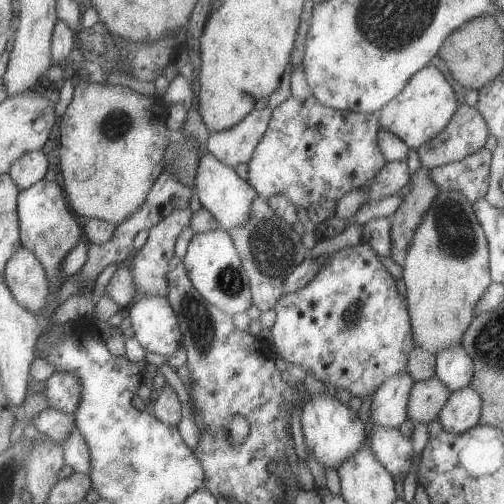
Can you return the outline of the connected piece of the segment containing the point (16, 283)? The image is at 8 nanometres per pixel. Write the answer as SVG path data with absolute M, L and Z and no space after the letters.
M20 246L10 257L2 277L16 302L30 312L39 313L47 306L51 290L46 271L27 248Z

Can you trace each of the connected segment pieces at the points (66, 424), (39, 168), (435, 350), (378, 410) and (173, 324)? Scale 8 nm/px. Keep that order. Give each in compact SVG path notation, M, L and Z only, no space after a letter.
M52 407L42 410L31 420L31 430L38 434L47 434L56 443L69 435L75 426L75 417L71 413Z
M42 150L30 151L16 160L8 173L17 187L22 190L30 188L39 180L44 179L50 172L48 166L50 166L50 162Z
M439 191L415 230L402 268L416 346L436 356L450 345L462 344L464 333L476 316L476 305L493 282L485 230L473 204L463 194Z
M408 374L394 375L373 394L371 420L386 428L399 427L406 419L409 396L415 380Z
M139 296L129 312L135 337L146 352L168 358L183 346L183 334L167 297Z

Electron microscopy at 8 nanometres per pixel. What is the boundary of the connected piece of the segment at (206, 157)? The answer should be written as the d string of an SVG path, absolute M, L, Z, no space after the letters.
M208 152L200 157L195 188L203 207L207 208L227 231L247 223L252 212L253 200L258 195L254 187L247 180L240 178L234 168L222 164Z

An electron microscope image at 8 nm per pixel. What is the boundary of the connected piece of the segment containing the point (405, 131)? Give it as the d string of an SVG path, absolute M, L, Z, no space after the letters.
M430 64L421 68L406 86L383 109L378 112L380 128L395 134L406 142L409 148L418 148L427 140L438 136L450 122L452 115L460 106L456 94L438 67Z

